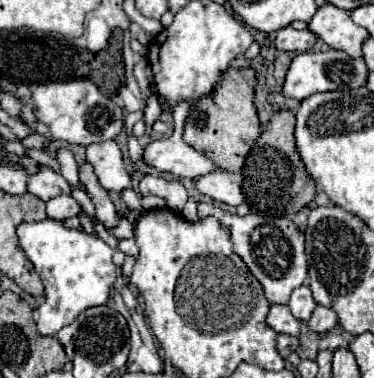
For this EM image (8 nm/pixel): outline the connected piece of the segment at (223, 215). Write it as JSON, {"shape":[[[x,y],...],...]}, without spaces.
{"shape":[[[198,203],[198,217],[214,215],[232,231],[234,253],[238,253],[252,275],[262,283],[266,299],[270,303],[288,303],[290,293],[300,287],[308,275],[308,259],[304,253],[304,233],[288,217],[264,217],[264,215],[230,215],[212,203]]]}

